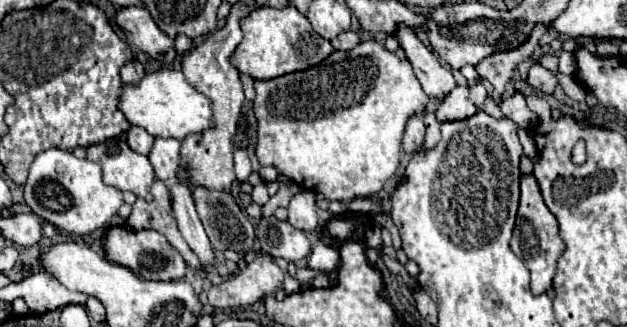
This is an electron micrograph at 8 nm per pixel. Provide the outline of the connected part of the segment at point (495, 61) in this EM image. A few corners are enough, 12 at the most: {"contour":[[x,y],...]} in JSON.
{"contour":[[533,25],[519,47],[493,53],[477,63],[479,77],[495,87],[501,103],[513,69],[531,57],[547,27]]}

